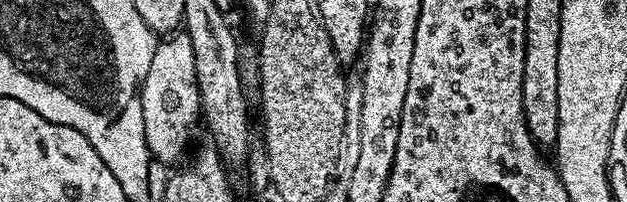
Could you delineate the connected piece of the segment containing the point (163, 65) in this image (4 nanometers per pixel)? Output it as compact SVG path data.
M176 31L164 36L156 44L153 60L149 62L149 75L145 75L143 89L139 92L141 99L141 119L145 123L145 143L149 147L152 158L163 165L175 167L184 160L183 152L195 133L195 124L200 124L199 88L197 87L197 62L193 59L193 43L185 31Z

